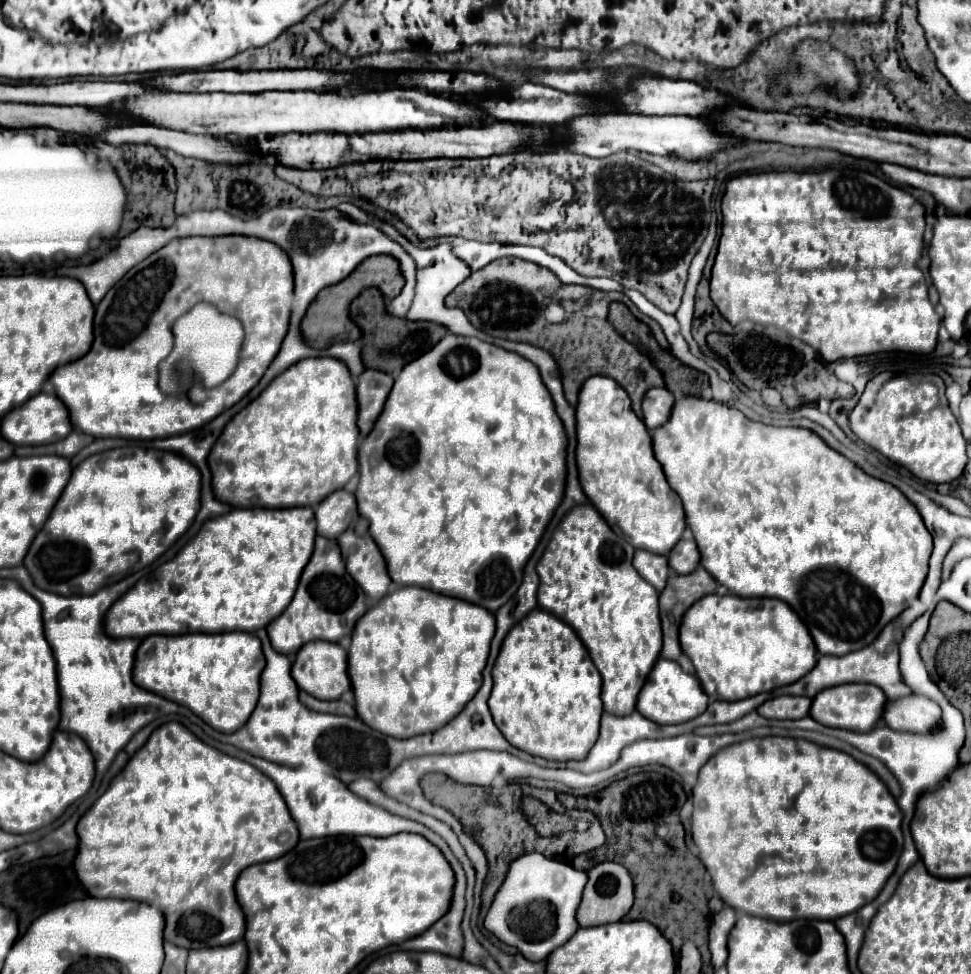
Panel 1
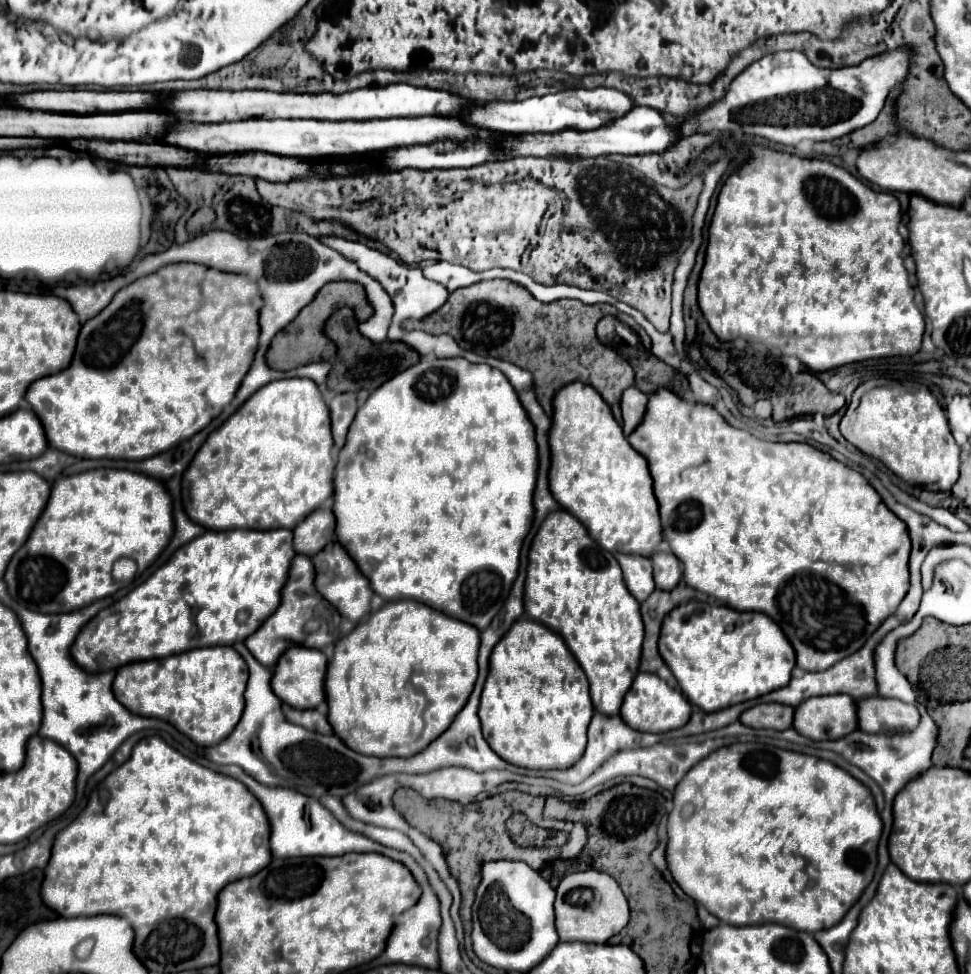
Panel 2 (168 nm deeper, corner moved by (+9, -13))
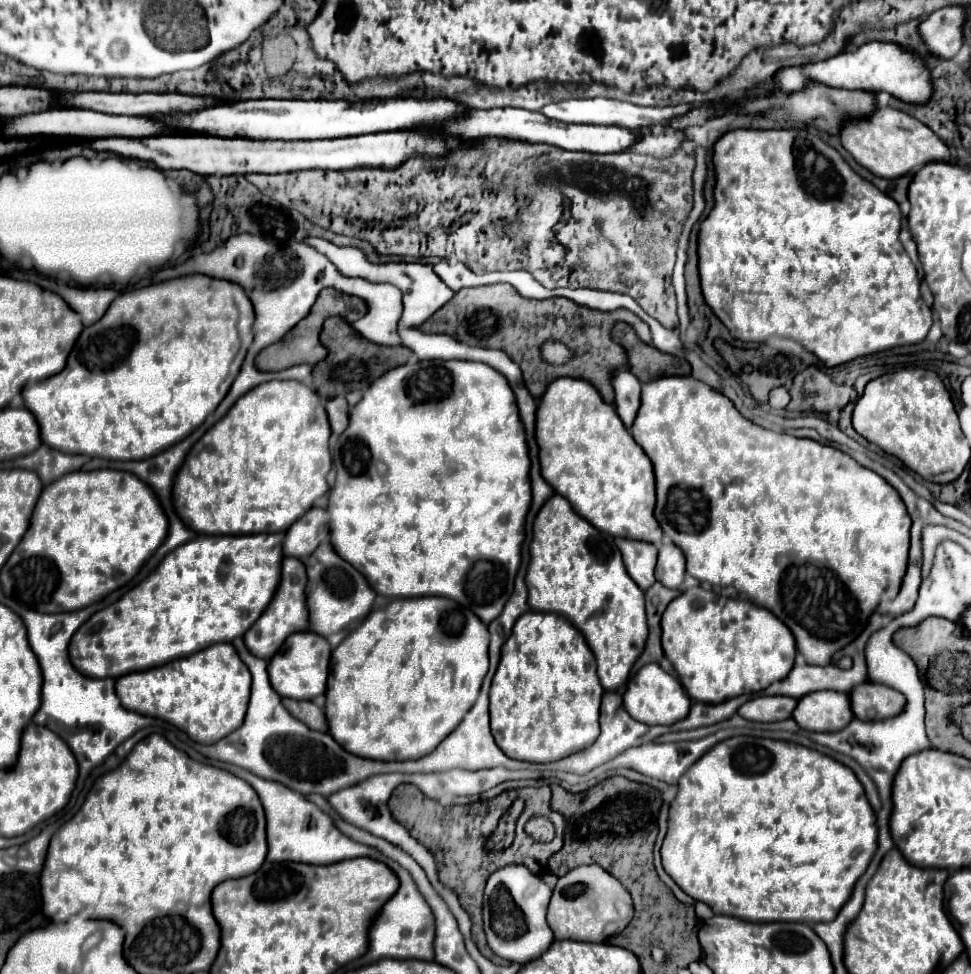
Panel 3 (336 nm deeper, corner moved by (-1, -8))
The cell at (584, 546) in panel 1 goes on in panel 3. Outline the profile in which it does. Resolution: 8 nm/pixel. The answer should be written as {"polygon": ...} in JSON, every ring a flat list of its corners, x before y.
{"polygon":[[554,494,546,500,534,520,526,588,528,606,532,610,562,614,584,634,596,656,602,688,622,688,632,664,642,654,648,626,644,614,644,592,634,584,634,580,630,580,614,536,598,532,572,510,566,498]]}

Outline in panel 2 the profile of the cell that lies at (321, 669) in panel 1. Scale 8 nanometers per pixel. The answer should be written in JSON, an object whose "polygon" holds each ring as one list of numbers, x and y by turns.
{"polygon":[[300,645,286,649,280,661,276,663,274,677,272,677,272,689,276,697,294,709,316,709,320,703,326,701,326,693,324,693,326,665,328,665,328,659,318,649,304,649]]}

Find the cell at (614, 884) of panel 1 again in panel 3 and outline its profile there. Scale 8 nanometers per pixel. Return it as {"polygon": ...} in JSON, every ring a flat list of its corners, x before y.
{"polygon":[[580,866,558,878,548,906,548,924,554,940,604,942,608,936,622,932,632,920,634,908,626,888,600,866]]}

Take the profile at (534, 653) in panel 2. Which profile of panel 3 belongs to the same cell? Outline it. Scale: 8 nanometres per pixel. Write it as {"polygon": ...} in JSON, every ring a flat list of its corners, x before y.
{"polygon":[[528,610,516,620,510,640,502,646,502,658,492,680,492,736,500,750,514,760,562,760,598,738,600,696,596,660,582,634,562,616]]}

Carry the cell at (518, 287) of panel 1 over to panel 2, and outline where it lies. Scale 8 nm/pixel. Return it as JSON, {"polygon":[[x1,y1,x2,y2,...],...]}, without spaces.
{"polygon":[[504,279,478,281,474,285,456,289,438,311,420,321,420,329,432,335,448,333,458,341,462,349,500,357,504,361,518,363,522,369,528,369,534,375,538,401,548,415,552,415,554,395,564,385,580,381,594,387,604,397,616,421,620,423,620,397,624,389,634,385,636,379,634,369,628,365,628,361,624,361,612,347,602,345,594,335,596,323,604,315,618,317,638,333,644,347,652,347,650,337,644,333,644,329,630,315,620,313,612,305,584,305,574,299,542,303,536,301,528,289]]}

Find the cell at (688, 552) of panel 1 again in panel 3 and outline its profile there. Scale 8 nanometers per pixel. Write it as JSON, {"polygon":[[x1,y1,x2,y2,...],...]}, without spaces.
{"polygon":[[664,542,658,552,658,564,656,564,656,580,660,584,666,584,666,588,680,588,684,578,684,566,686,560,682,552,672,544]]}

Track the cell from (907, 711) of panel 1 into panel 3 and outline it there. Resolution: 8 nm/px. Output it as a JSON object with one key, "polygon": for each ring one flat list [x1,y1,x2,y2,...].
{"polygon":[[858,684,854,692,848,692,854,716,860,720,884,720,904,710,906,698,884,684]]}

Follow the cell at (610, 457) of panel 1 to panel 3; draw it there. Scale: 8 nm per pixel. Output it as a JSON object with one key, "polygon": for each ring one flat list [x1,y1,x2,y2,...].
{"polygon":[[558,378,546,388,546,396,538,400,538,420,536,420,536,444,540,458,542,478,552,486,552,490,570,500,574,512,584,520,590,520,594,528,622,538,660,542,662,528,654,518,654,472,652,462,644,450,634,442,630,432,624,428,612,404,606,404,594,386,584,380]]}

